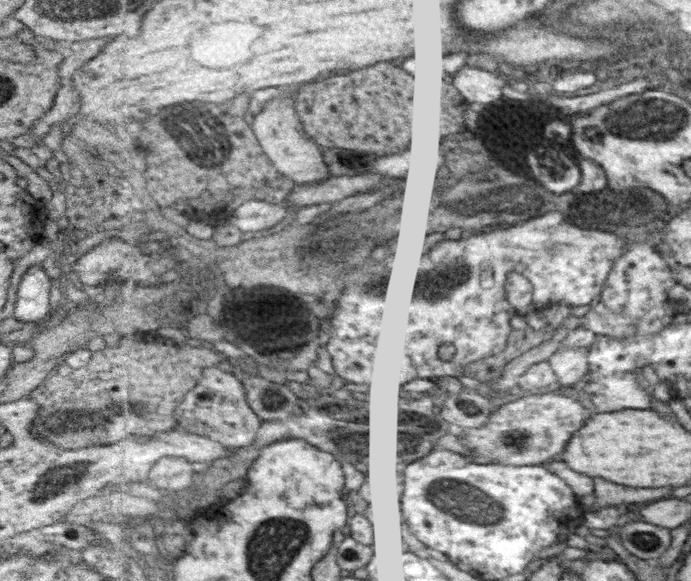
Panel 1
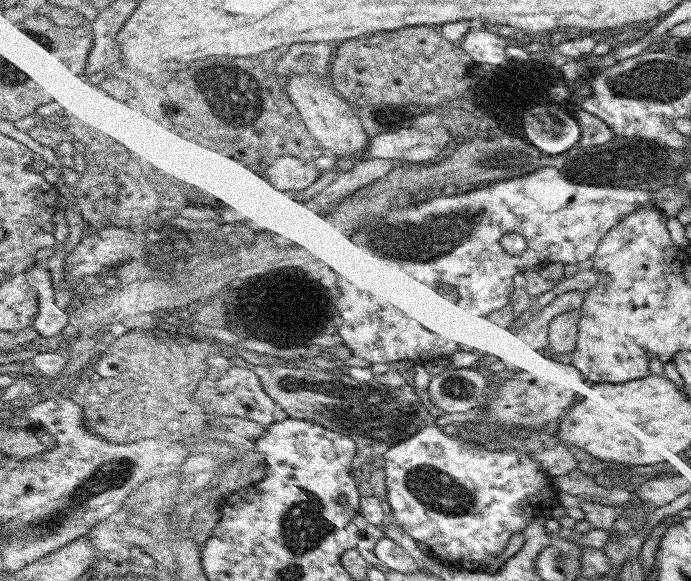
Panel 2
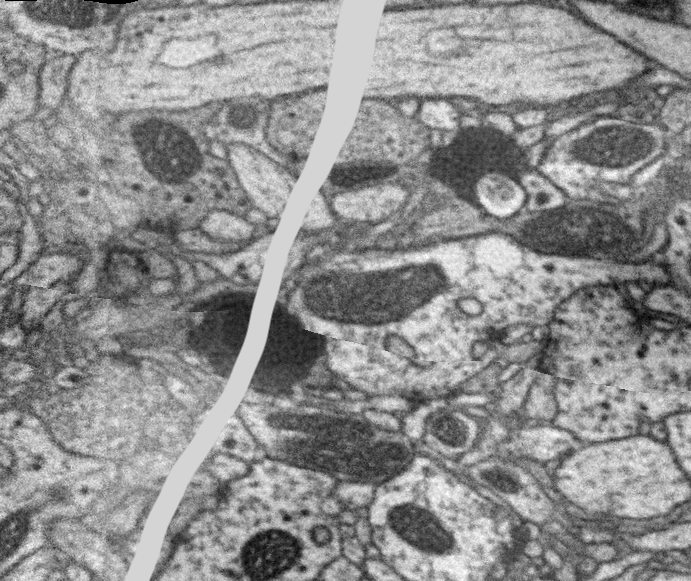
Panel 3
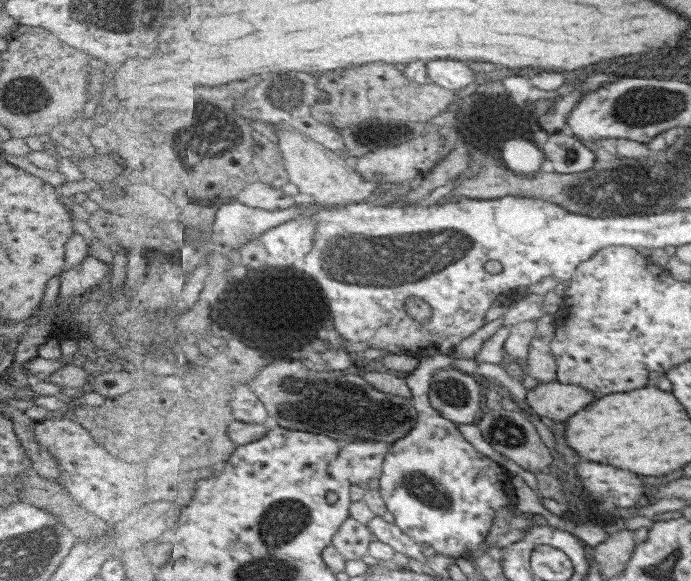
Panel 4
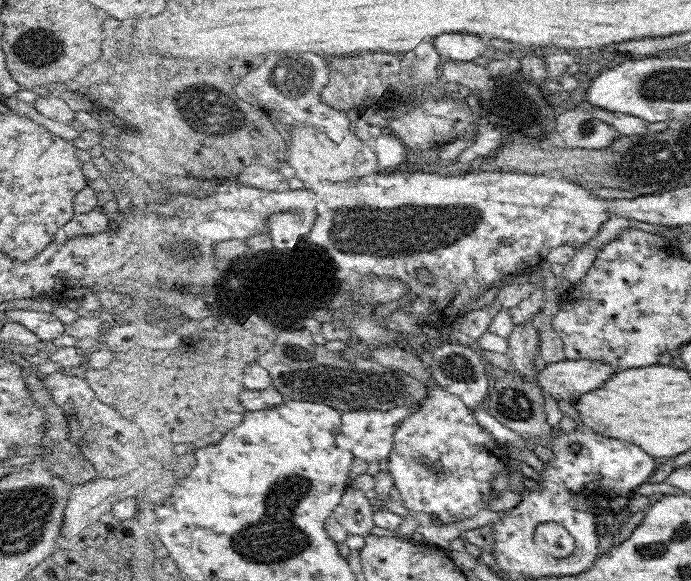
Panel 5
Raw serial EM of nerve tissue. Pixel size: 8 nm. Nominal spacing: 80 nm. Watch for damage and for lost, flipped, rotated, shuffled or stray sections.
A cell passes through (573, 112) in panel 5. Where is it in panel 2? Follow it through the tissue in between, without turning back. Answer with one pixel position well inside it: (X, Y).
(597, 132)

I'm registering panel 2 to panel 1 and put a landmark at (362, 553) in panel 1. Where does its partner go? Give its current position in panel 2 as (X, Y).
(373, 533)

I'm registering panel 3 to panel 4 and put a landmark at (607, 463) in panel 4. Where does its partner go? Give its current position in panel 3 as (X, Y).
(599, 507)

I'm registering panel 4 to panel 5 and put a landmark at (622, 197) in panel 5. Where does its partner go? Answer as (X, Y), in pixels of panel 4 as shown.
(608, 219)

